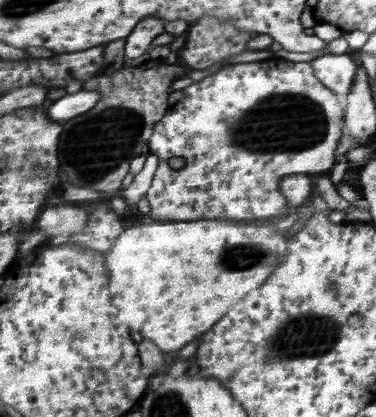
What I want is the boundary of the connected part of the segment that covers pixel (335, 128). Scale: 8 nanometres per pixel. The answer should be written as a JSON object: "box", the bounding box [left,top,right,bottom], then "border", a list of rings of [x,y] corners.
{"box":[146,57,346,223],"border":[[[281,57],[273,60],[263,60],[251,63],[235,64],[221,68],[217,72],[205,76],[203,79],[181,90],[173,91],[169,96],[169,108],[166,115],[159,120],[151,136],[150,149],[153,154],[157,154],[159,161],[151,181],[150,187],[146,192],[146,198],[150,204],[149,214],[153,220],[232,220],[244,221],[249,223],[271,223],[275,222],[288,213],[288,202],[279,188],[280,180],[287,175],[301,175],[303,173],[313,174],[322,173],[323,170],[333,168],[335,164],[335,148],[341,138],[341,128],[343,128],[343,114],[346,114],[346,96],[339,93],[335,94],[330,88],[323,86],[322,81],[314,75],[313,65],[310,62],[293,62]]]}

